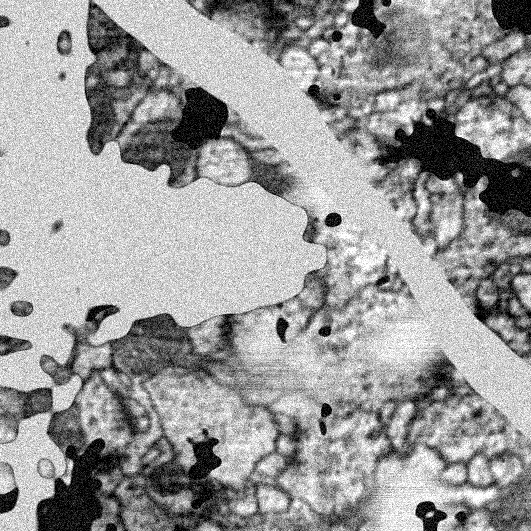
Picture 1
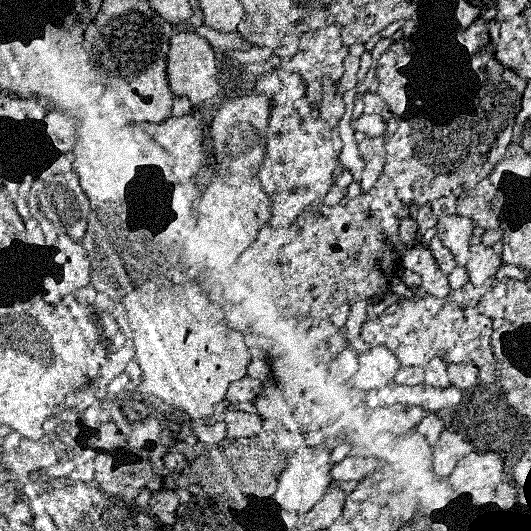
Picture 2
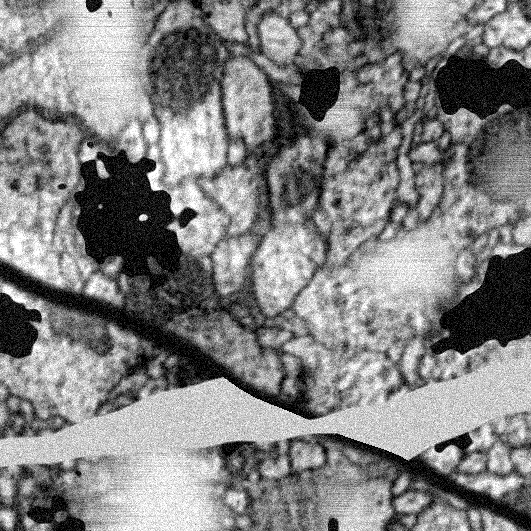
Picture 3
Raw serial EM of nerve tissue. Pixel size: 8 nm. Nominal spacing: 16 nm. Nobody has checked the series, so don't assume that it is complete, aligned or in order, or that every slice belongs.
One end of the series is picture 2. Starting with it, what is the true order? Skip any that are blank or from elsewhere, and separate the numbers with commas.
2, 3, 1

